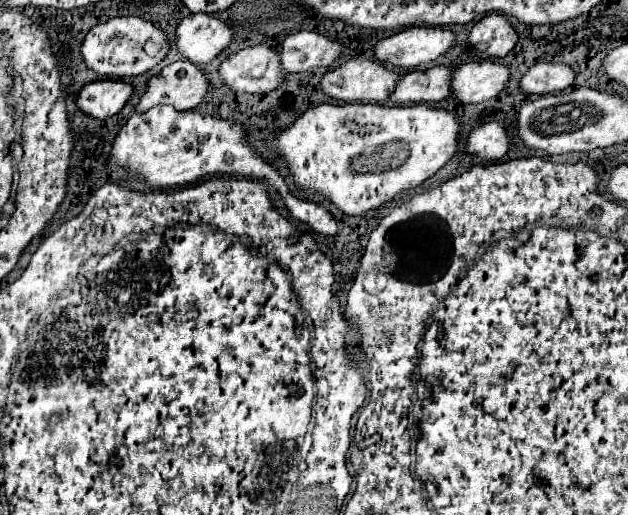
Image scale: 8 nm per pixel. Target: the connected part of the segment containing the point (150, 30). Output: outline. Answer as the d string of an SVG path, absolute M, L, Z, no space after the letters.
M136 16L108 18L106 22L96 24L94 28L88 30L80 46L80 54L90 70L94 70L98 76L120 76L120 78L144 74L146 70L154 68L166 56L166 52L168 52L166 34L154 24Z

